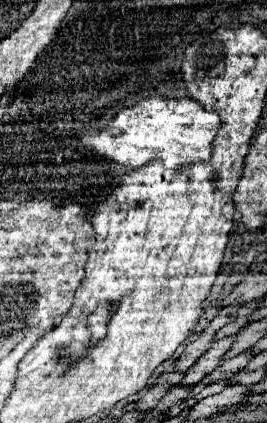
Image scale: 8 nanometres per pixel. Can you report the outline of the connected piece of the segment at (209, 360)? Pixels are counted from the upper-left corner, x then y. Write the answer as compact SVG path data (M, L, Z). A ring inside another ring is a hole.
M228 336L228 338L222 338L222 340L214 342L212 348L208 352L204 352L196 360L196 364L184 374L184 378L182 378L180 384L182 386L194 386L194 384L198 384L206 374L210 374L218 366L218 358L232 346L232 342L234 342L234 336Z

